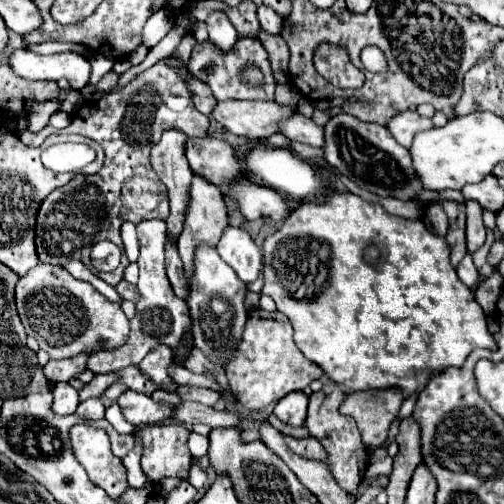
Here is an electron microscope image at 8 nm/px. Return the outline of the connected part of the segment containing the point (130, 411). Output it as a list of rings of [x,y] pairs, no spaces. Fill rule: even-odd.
[[[127,390],[125,394],[121,394],[117,402],[119,402],[125,418],[133,426],[149,426],[149,424],[165,422],[165,420],[171,420],[173,412],[175,412],[173,404],[155,402],[151,396],[145,396],[135,390]]]

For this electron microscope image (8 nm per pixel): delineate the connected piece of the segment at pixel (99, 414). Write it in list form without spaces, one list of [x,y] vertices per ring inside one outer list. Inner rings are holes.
[[[89,398],[89,400],[85,400],[85,402],[79,404],[77,414],[83,420],[101,420],[105,416],[105,406],[103,406],[101,398]]]

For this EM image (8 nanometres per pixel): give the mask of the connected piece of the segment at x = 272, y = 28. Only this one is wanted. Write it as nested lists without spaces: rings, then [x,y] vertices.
[[[259,6],[257,8],[257,16],[259,16],[259,24],[267,34],[281,34],[283,28],[283,18],[279,14],[275,14],[271,8],[267,6]]]

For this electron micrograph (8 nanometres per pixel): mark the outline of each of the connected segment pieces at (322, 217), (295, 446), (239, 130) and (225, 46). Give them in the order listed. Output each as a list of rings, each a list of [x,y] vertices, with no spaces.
[[[337,192],[325,204],[305,202],[297,210],[293,210],[289,214],[289,218],[283,222],[283,226],[275,234],[267,236],[263,242],[263,272],[265,272],[265,286],[263,286],[261,294],[271,296],[277,304],[277,310],[283,312],[291,320],[293,330],[295,330],[297,348],[303,352],[303,356],[307,360],[317,364],[329,380],[349,388],[349,392],[399,388],[409,398],[411,394],[417,394],[427,386],[431,374],[443,372],[451,366],[461,368],[463,362],[467,360],[467,356],[475,348],[497,350],[497,342],[493,340],[493,336],[487,330],[487,316],[485,316],[483,308],[477,304],[473,290],[459,280],[455,268],[449,262],[449,244],[445,242],[445,238],[431,234],[421,220],[405,220],[399,216],[389,216],[379,204],[365,202],[355,194]]]
[[[285,436],[285,442],[287,442],[287,446],[295,454],[301,454],[303,458],[321,458],[321,462],[327,462],[325,450],[323,450],[323,446],[315,438],[293,438],[293,436]]]
[[[225,100],[213,110],[213,118],[237,136],[249,140],[265,140],[279,132],[279,122],[293,116],[297,110],[281,106],[277,102],[249,102],[249,100]]]
[[[211,12],[207,26],[209,26],[209,40],[217,50],[229,52],[235,46],[237,32],[233,30],[233,24],[229,22],[229,18],[225,18],[223,12]]]

